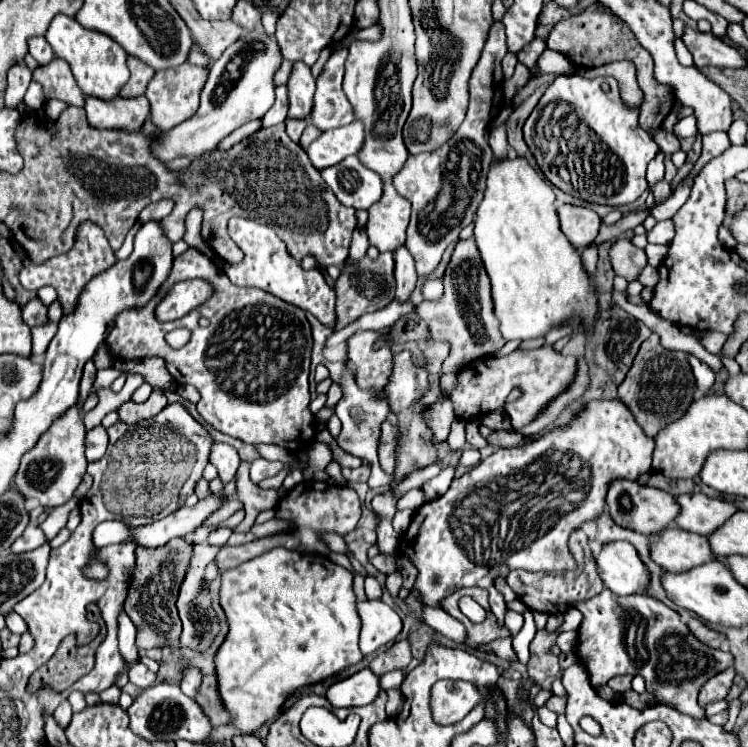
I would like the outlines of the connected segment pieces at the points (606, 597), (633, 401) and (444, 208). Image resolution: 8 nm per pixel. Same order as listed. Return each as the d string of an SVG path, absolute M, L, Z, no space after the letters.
M603 589L587 601L577 601L573 607L583 613L583 621L577 629L575 655L579 653L593 687L603 687L617 675L641 675L647 693L651 693L657 703L697 719L705 717L701 705L697 705L697 693L707 679L731 665L731 653L703 645L681 621L677 611L649 595L635 593L621 597Z
M653 333L643 341L625 381L619 385L619 399L633 411L637 423L649 437L655 437L665 425L679 419L693 401L695 377L687 363L687 353L665 349Z
M497 21L489 31L489 39L479 63L473 69L469 85L469 109L459 131L437 151L411 155L393 179L397 193L409 199L413 205L411 223L407 229L407 245L417 263L419 275L431 275L435 271L447 245L459 239L459 231L473 221L481 203L489 161L493 159L487 143L487 129L503 107L501 61L505 55L505 31L503 23Z

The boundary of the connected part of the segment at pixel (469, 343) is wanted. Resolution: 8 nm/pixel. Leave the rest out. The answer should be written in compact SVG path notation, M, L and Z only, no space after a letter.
M475 239L459 241L451 261L443 275L443 297L437 301L421 301L415 311L417 315L429 325L431 337L435 341L447 341L451 345L449 357L443 361L441 375L453 373L465 365L465 361L473 361L477 357L487 357L499 351L505 341L499 331L499 319L493 311L493 295L491 295L491 283L489 275L485 271L483 259L479 255L479 249L475 245Z

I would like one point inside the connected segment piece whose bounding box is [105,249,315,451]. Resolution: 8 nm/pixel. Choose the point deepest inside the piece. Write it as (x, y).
(251, 366)

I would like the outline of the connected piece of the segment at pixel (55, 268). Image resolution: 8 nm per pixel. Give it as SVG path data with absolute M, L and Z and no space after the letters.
M86 221L82 223L77 230L77 234L96 234L96 237L77 237L77 243L75 247L69 251L69 253L63 253L63 255L55 255L43 263L35 263L31 261L29 257L23 259L23 267L21 267L21 273L19 273L19 279L21 279L21 285L29 291L37 291L45 285L51 285L57 289L59 293L59 301L61 301L61 307L63 307L63 315L69 315L77 309L77 299L81 295L81 291L85 289L85 285L99 273L107 271L109 265L113 267L117 263L117 258L113 249L109 247L109 243L105 241L105 234L103 230Z

